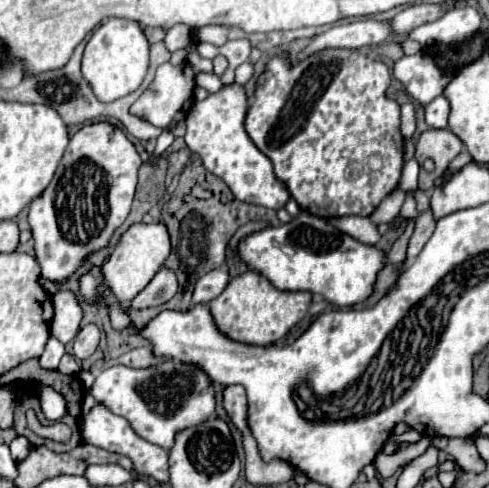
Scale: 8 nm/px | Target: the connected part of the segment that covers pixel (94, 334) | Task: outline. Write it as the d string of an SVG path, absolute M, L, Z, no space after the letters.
M94 323L82 327L74 339L74 357L88 359L96 351L98 341L100 341L100 329Z

